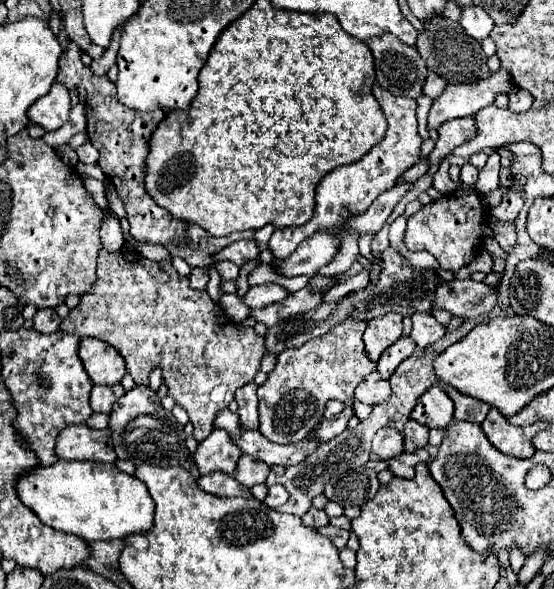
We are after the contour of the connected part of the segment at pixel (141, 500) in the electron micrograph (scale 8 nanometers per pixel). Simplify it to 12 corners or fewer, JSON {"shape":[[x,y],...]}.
{"shape":[[57,460],[19,478],[41,522],[85,542],[145,534],[147,486]]}

